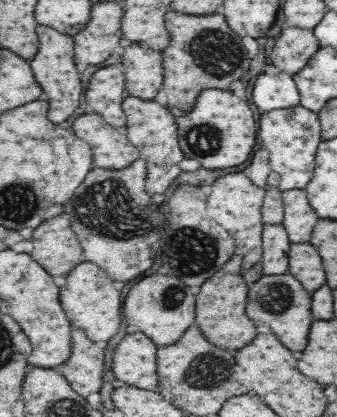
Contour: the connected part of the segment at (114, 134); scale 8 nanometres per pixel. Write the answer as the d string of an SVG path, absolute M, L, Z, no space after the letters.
M81 115L75 119L73 129L77 137L91 143L95 167L123 169L139 157L137 147L125 135L125 127L115 129L101 115Z

